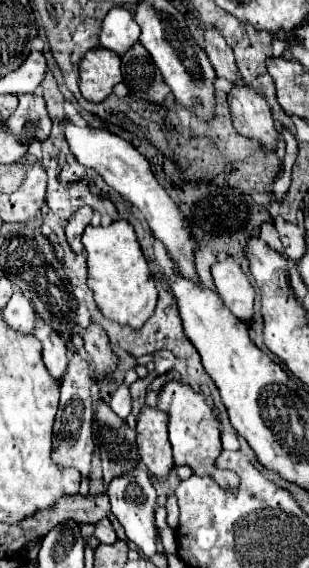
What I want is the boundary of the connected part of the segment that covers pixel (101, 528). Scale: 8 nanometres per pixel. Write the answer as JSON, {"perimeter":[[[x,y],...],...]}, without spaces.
{"perimeter":[[[102,519],[102,521],[96,523],[94,537],[96,537],[100,543],[108,543],[108,545],[116,541],[116,533],[114,533],[114,529],[112,529],[112,525],[110,525],[108,519]]]}

